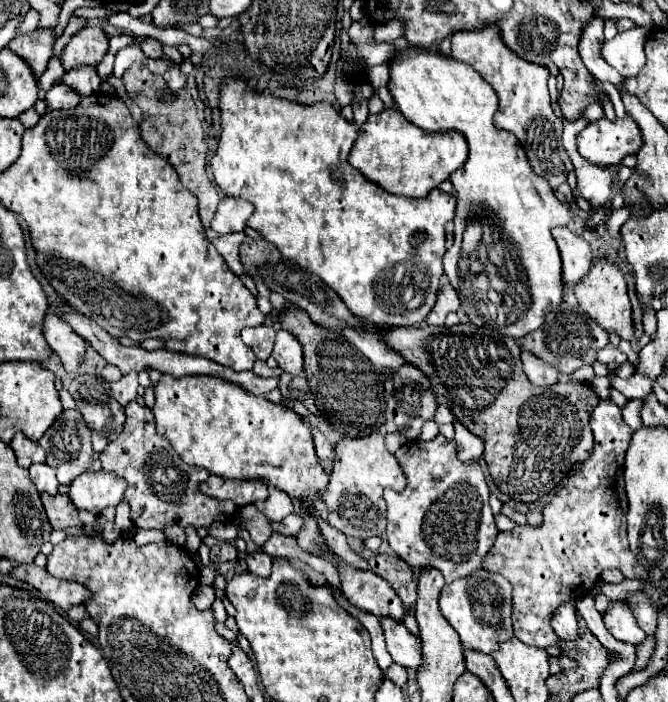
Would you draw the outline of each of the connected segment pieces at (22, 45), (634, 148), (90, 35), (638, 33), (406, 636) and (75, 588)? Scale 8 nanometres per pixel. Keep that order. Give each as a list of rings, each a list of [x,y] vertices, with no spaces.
[[[34,30],[30,34],[12,38],[8,48],[30,66],[36,78],[40,78],[48,66],[48,60],[52,58],[54,40],[54,30]]]
[[[630,114],[618,118],[618,122],[600,118],[578,134],[580,156],[596,166],[616,166],[622,158],[638,154],[642,144],[640,128]]]
[[[86,26],[76,32],[70,42],[64,46],[60,54],[60,62],[64,70],[72,70],[78,66],[98,66],[108,52],[108,38],[102,28]]]
[[[632,28],[616,34],[602,44],[602,58],[616,68],[624,78],[636,76],[644,66],[644,42],[648,38],[646,28]]]
[[[380,616],[380,626],[388,644],[388,652],[400,666],[418,670],[422,660],[422,642],[416,638],[402,622],[394,620],[392,616]]]
[[[28,564],[28,566],[16,566],[12,570],[12,576],[30,584],[32,588],[36,588],[42,598],[50,604],[54,604],[56,608],[68,612],[72,606],[76,604],[84,604],[92,598],[92,592],[80,584],[72,584],[72,582],[60,582],[58,578],[50,576],[44,568],[38,568],[36,564]]]

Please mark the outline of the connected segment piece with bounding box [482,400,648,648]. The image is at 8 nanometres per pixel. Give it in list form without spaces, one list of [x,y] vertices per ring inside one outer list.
[[[600,400],[598,406],[592,412],[590,426],[594,432],[594,452],[588,458],[588,462],[580,464],[574,474],[566,478],[566,482],[558,488],[554,494],[554,500],[544,508],[544,524],[540,530],[532,526],[514,528],[510,532],[498,532],[496,542],[492,550],[486,554],[482,566],[488,572],[498,572],[514,586],[514,610],[512,610],[512,622],[514,622],[514,636],[522,640],[528,646],[546,648],[552,644],[558,644],[556,634],[552,634],[550,618],[552,610],[560,606],[560,602],[578,600],[588,596],[596,580],[600,578],[600,572],[606,568],[618,568],[624,578],[640,578],[644,580],[644,574],[648,574],[634,558],[634,554],[628,548],[626,538],[626,512],[628,512],[628,500],[624,498],[624,476],[622,476],[622,464],[624,454],[628,450],[628,442],[632,436],[632,430],[622,420],[620,408],[612,400]]]

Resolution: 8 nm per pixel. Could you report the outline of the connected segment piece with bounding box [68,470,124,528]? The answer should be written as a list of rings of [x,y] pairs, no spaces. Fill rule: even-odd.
[[[88,472],[80,474],[68,492],[68,498],[76,506],[76,510],[88,510],[96,515],[96,521],[102,528],[106,524],[106,519],[101,513],[108,506],[118,506],[124,494],[124,480],[116,478],[114,474],[108,472]]]

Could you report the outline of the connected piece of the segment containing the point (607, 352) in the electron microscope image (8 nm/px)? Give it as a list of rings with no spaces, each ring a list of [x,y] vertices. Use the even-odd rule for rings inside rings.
[[[608,344],[604,350],[600,350],[598,360],[600,360],[600,362],[604,362],[604,364],[608,364],[610,374],[614,374],[614,372],[616,372],[616,368],[618,368],[620,364],[624,364],[624,362],[626,362],[626,354],[624,354],[624,352],[620,352],[618,348],[614,348],[612,344]]]

